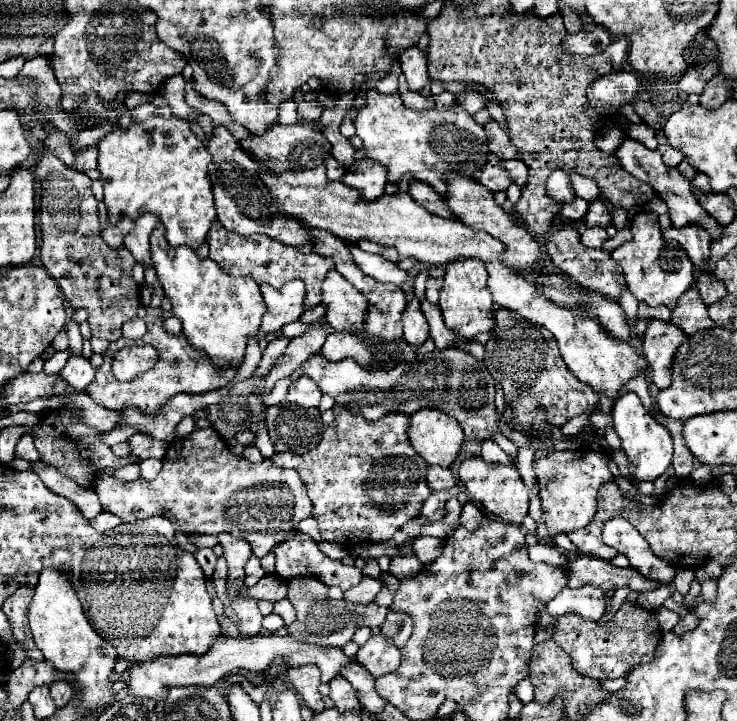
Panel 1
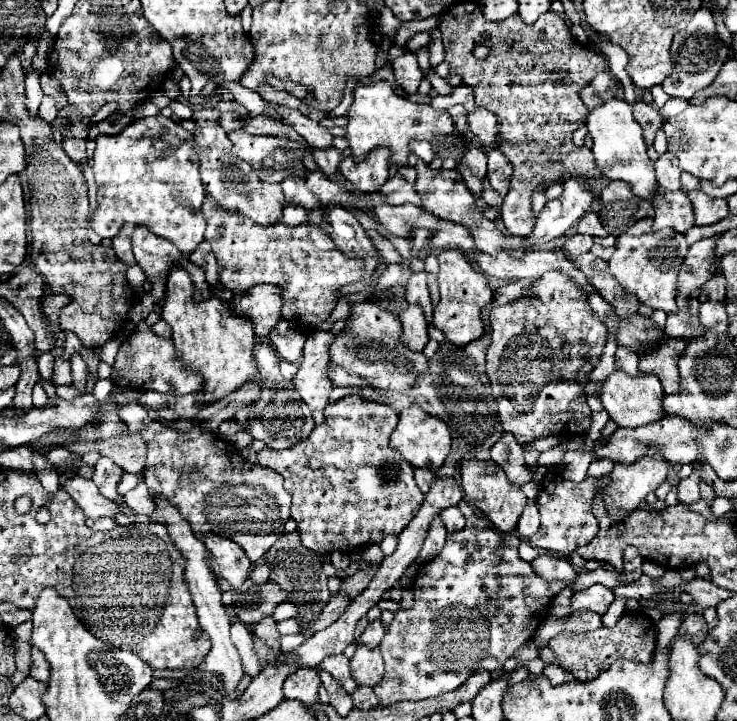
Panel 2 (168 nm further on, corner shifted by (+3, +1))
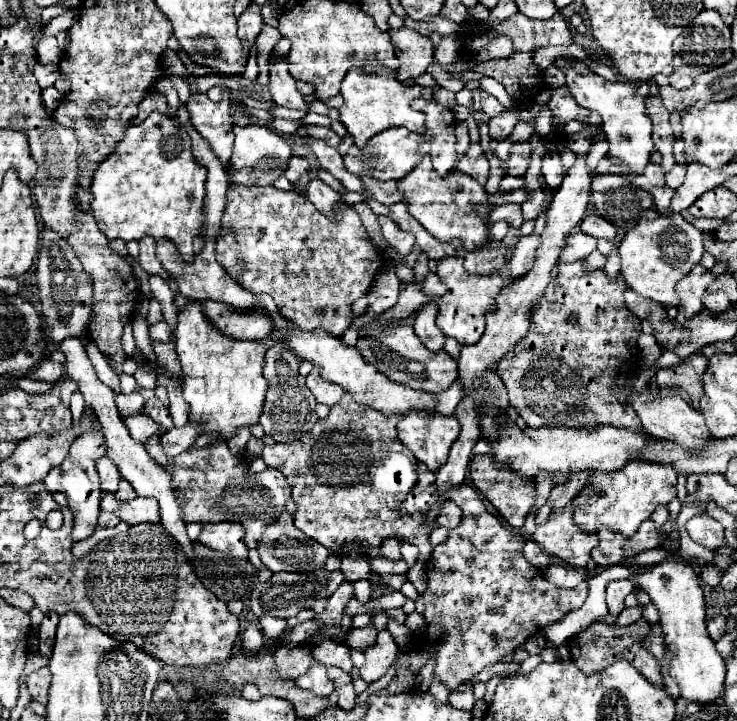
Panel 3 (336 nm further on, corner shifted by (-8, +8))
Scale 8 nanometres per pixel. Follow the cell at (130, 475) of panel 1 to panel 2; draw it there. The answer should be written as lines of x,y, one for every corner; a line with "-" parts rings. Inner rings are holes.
101,457
97,463
95,463
95,475
93,475
93,481
95,485
99,487
101,495
105,495
107,499
121,503
124,514
128,517
136,516
137,513
133,511
117,493
117,485
123,477
123,469
119,465
115,465
109,457

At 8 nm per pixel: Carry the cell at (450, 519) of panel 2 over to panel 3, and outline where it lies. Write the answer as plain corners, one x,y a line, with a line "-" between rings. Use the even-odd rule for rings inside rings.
446,500
446,502
442,504
442,508
440,508
440,514
436,516
436,524
450,530
450,528
454,528
456,524
460,524
460,518
462,518
462,510
460,510
454,502

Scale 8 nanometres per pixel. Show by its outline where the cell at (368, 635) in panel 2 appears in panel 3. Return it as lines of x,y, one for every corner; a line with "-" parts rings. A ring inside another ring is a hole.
372,624
366,626
366,628
352,628
346,634
344,644
352,650
362,650
364,652
368,646
372,646
372,642
376,640
376,634
378,634
378,630

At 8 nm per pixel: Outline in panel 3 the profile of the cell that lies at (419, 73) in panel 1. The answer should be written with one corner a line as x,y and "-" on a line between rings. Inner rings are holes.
406,26
392,28
390,40
394,44
394,54
400,60
400,68
396,70
396,78
400,82
414,80
424,74
426,68
434,62
432,42
428,36
422,36

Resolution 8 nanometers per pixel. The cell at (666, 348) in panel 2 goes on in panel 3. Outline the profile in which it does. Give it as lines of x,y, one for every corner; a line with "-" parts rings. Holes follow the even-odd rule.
696,352
678,366
660,368
654,380
660,388
682,388
690,396
692,408
698,410
700,398
704,394
702,374
706,372
706,366
708,366
708,360
700,352

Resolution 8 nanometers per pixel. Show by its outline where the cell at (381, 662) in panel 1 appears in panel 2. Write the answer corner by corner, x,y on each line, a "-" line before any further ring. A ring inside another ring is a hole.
357,645
357,651
351,659
353,677
359,685
373,687
383,679
385,667
379,649
367,649
365,645

